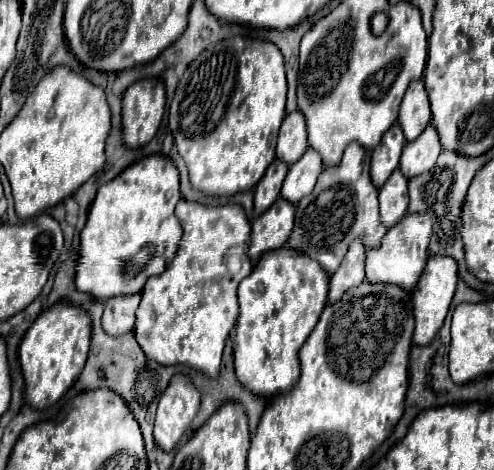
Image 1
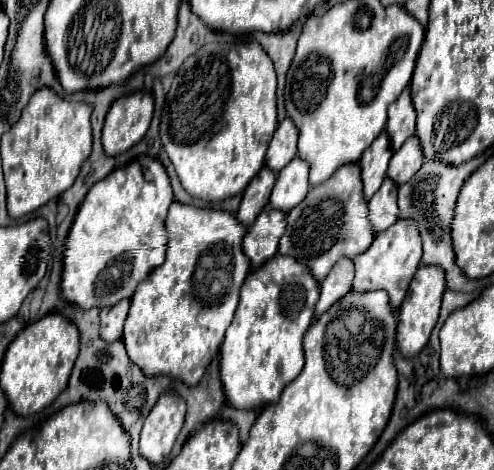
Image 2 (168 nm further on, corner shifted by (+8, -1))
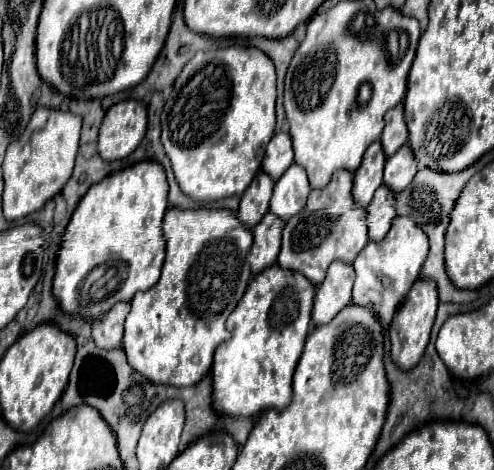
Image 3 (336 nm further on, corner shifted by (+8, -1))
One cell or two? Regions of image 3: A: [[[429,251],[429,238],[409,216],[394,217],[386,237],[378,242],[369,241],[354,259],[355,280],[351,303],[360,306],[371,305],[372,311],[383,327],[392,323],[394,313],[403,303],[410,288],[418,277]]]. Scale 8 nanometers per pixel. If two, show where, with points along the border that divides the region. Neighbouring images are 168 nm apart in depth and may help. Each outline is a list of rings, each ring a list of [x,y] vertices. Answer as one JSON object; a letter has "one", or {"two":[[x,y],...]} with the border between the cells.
{"A":"one"}

